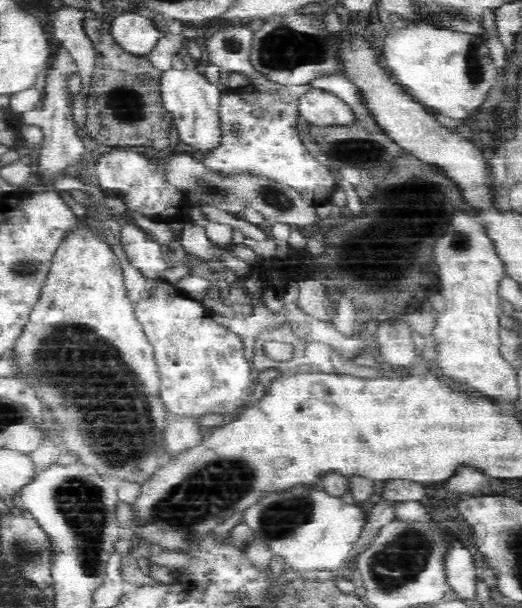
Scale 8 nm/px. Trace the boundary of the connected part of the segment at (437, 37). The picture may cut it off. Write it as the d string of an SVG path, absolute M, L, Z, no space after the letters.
M411 25L407 28L387 35L382 56L385 58L390 74L401 86L407 88L417 102L425 104L427 108L433 108L437 116L463 120L475 113L475 110L487 100L489 92L498 81L498 73L493 61L489 59L488 46L478 41L475 37L466 34L451 33L446 30L437 30L430 26Z

